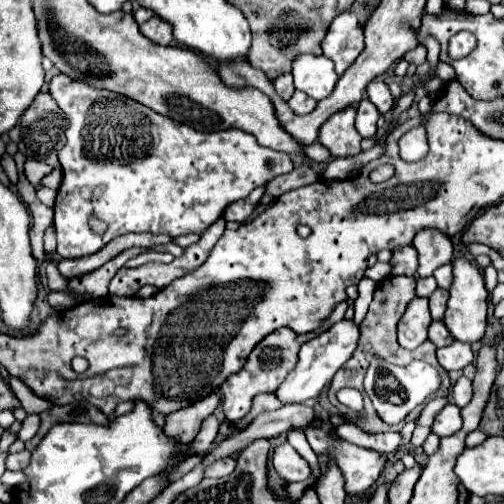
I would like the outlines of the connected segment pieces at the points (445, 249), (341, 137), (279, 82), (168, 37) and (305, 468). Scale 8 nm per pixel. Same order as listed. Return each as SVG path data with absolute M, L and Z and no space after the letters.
M422 229L412 243L418 251L418 275L428 277L434 269L446 265L452 259L452 241L438 229Z
M348 107L336 115L332 115L324 127L320 129L318 141L332 153L332 157L354 157L360 149L360 133L354 127L356 109Z
M284 73L284 75L280 75L280 77L274 81L274 87L276 87L276 93L278 93L284 101L288 101L288 99L292 97L292 93L294 93L292 73Z
M152 17L148 19L146 23L140 25L140 33L144 37L148 37L152 43L156 45L162 45L162 47L170 47L174 45L174 39L172 39L172 29L168 23L160 21L160 17Z
M282 443L274 449L272 463L278 475L288 483L296 483L296 481L302 483L312 475L308 461L304 461L304 457L300 457L298 451L288 443Z

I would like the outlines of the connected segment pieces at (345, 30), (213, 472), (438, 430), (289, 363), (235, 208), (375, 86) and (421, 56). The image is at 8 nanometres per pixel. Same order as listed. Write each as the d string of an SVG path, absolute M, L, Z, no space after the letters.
M350 11L338 15L322 41L322 51L326 57L334 61L336 73L342 75L356 61L362 49L364 49L364 35L358 17Z
M226 457L226 459L220 459L216 463L212 463L208 469L206 469L206 477L226 477L228 473L232 473L236 467L236 461L234 457Z
M448 403L436 417L432 423L432 433L436 433L438 437L448 437L452 433L456 433L462 427L462 417L460 417L460 409L452 403Z
M342 301L340 305L336 305L336 309L332 309L332 317L328 321L324 321L324 325L320 325L320 329L314 329L312 333L294 333L290 329L278 329L278 331L272 331L270 335L266 335L254 349L252 353L248 355L244 367L234 373L232 377L228 377L228 381L224 381L224 385L220 387L222 391L222 399L224 399L224 413L226 413L226 419L228 421L240 421L248 411L250 411L250 403L252 403L252 397L258 395L258 393L274 393L280 383L284 381L284 377L288 375L288 371L296 365L298 361L298 351L302 347L302 343L306 343L308 339L316 337L316 333L320 333L322 329L330 327L332 323L340 321L346 313L346 303Z
M266 187L254 189L246 199L232 203L232 205L228 207L228 211L224 211L226 221L238 221L238 223L244 223L244 221L252 215L252 211L258 207L258 203L260 203L264 191L266 191Z
M372 81L372 83L368 83L366 93L368 93L368 99L376 105L376 109L380 113L388 113L392 109L394 99L392 99L392 95L390 95L390 91L388 91L388 87L386 87L384 81Z
M418 45L416 48L410 50L406 55L404 55L404 59L410 63L419 66L426 61L427 50L424 45Z

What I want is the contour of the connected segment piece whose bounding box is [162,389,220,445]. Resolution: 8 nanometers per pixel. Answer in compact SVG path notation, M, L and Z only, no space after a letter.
M216 389L216 393L208 393L208 397L188 405L188 407L164 415L166 417L166 423L162 427L164 433L170 437L176 437L182 445L188 445L196 437L202 421L214 413L218 403L220 403L220 397L218 397L218 389Z

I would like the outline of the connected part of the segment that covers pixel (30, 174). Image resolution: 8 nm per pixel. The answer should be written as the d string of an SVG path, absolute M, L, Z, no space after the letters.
M28 159L26 163L24 163L24 175L26 175L26 179L30 181L30 185L38 185L38 181L44 177L44 175L48 175L52 171L52 167L50 165L44 165L44 163L40 163L40 161L34 161L34 159Z

